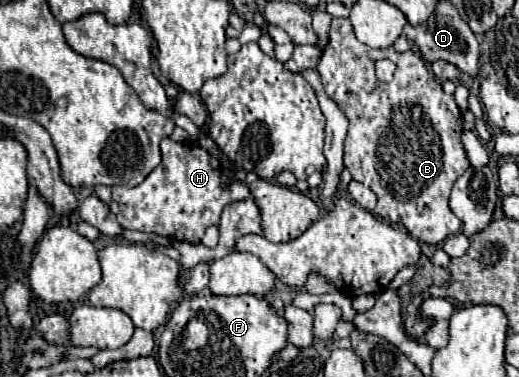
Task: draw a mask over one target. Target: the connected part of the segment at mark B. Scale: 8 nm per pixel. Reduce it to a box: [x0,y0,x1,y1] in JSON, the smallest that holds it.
[318,19,470,245]

